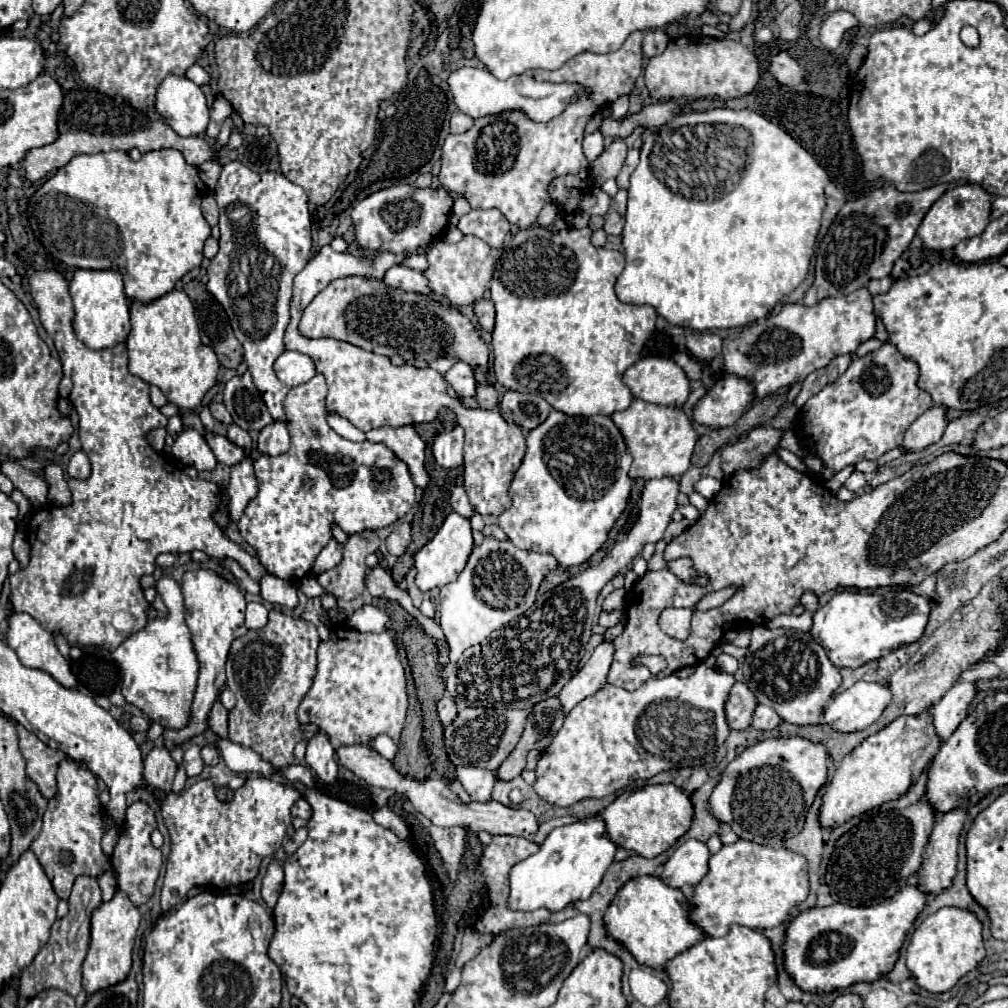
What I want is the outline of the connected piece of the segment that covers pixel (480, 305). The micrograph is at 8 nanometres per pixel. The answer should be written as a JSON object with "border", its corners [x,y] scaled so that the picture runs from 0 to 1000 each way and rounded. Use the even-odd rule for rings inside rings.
{"border":[[[474,298],[470,302],[470,310],[474,313],[474,321],[478,323],[480,329],[490,327],[490,302],[488,298]]]}

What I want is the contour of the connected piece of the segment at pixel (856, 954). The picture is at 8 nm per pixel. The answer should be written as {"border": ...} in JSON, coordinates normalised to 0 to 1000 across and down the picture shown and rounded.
{"border":[[[897,877],[885,891],[869,897],[869,899],[841,899],[841,897],[825,897],[819,901],[804,901],[790,911],[786,911],[782,919],[782,927],[778,933],[778,958],[780,964],[788,970],[788,974],[800,984],[825,984],[831,980],[841,980],[849,974],[867,974],[881,966],[893,948],[893,940],[903,925],[909,909],[915,905],[919,897],[919,887],[911,881],[911,877]]]}

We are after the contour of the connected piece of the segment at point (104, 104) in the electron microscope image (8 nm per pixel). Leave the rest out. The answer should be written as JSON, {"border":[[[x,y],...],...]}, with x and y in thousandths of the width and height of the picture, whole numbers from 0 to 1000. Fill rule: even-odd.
{"border":[[[75,83],[73,87],[63,89],[63,103],[58,113],[56,141],[28,149],[22,159],[22,165],[24,165],[26,177],[36,181],[44,177],[48,171],[62,167],[62,163],[67,163],[77,153],[97,153],[97,151],[131,149],[131,147],[137,147],[141,153],[149,149],[159,149],[159,147],[175,147],[183,153],[183,159],[190,165],[204,161],[212,153],[202,137],[198,135],[181,137],[165,121],[149,119],[147,115],[143,115],[141,111],[133,109],[131,105],[127,105],[125,101],[117,97],[99,93],[97,89],[83,83]]]}

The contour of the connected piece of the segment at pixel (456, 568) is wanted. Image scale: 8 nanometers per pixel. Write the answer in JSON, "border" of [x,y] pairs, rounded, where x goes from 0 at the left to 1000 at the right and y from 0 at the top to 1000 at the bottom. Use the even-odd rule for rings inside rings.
{"border":[[[452,508],[444,510],[444,514],[440,516],[433,532],[411,552],[411,562],[415,565],[413,581],[419,587],[427,587],[429,583],[438,583],[440,579],[452,575],[452,571],[460,565],[468,544],[470,544],[470,536],[468,536],[468,526],[466,526],[466,516],[462,516],[460,512]]]}

